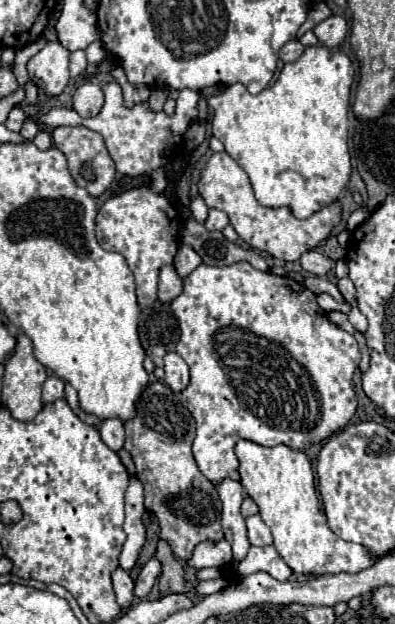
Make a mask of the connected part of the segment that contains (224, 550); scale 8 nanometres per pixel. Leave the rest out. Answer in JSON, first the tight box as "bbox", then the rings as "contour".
{"bbox":[187,540,231,568],"contour":[[[221,540],[217,544],[203,542],[195,548],[193,558],[187,562],[193,568],[219,568],[231,560],[231,544],[227,540]]]}

